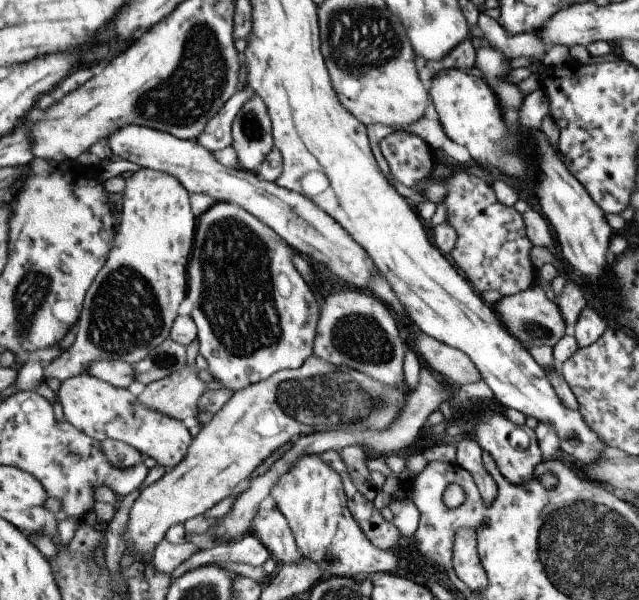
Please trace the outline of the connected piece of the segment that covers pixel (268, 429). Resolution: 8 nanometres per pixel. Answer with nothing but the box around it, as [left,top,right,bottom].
[127,355,415,561]

